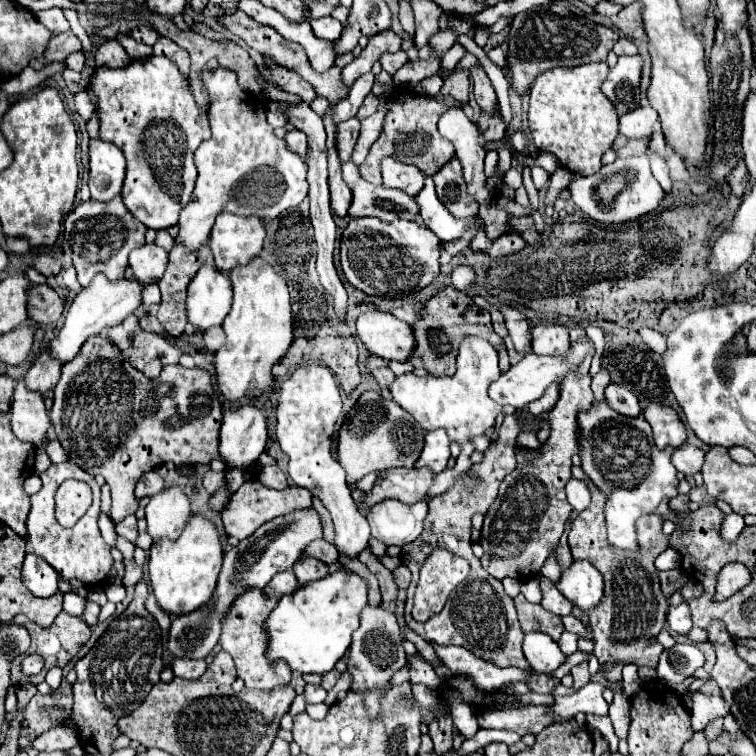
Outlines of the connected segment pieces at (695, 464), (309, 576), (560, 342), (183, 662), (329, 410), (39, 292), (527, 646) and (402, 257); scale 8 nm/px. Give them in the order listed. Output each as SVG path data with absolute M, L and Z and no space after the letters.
M686 442L680 448L676 448L676 452L672 454L672 464L678 472L686 476L694 476L696 472L700 472L704 464L704 452L698 446L692 446Z
M302 558L300 562L294 564L294 574L296 574L300 584L308 584L312 580L320 580L328 572L330 572L330 568L324 562L316 560L316 558Z
M556 320L538 324L532 328L532 352L536 354L564 354L568 352L568 344L570 344L570 336L568 336L568 328Z
M174 658L172 660L172 672L174 676L186 678L186 680L196 680L200 674L204 674L206 662L204 660L188 660L188 658Z
M320 364L300 366L288 380L284 380L278 390L276 418L276 438L282 452L290 458L288 476L294 484L308 488L314 496L322 500L336 528L336 548L348 556L358 556L358 552L364 550L368 544L370 526L368 520L358 512L346 484L346 474L334 458L332 448L336 440L336 430L342 420L342 398L338 382L330 368Z
M32 284L32 292L28 298L30 298L28 316L34 322L48 326L48 324L56 324L60 320L64 302L48 284Z
M528 632L524 634L524 656L532 670L536 672L552 672L560 664L564 664L564 654L558 644L544 632Z
M380 218L350 220L340 240L342 272L354 288L368 296L380 298L406 298L426 288L440 272L440 240L438 236L416 222L394 220L382 222Z

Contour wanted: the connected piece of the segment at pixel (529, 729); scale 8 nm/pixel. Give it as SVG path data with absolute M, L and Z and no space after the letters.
M548 704L542 706L526 706L526 708L510 708L510 710L486 710L478 714L480 728L502 728L514 730L520 736L524 734L538 734L550 724L566 722L564 718L554 720L550 716Z

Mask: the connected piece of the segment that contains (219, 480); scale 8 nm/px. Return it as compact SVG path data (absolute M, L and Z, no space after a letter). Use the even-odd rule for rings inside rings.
M208 470L206 474L204 474L204 488L208 490L208 494L216 494L222 486L224 486L224 472L212 472L212 470Z

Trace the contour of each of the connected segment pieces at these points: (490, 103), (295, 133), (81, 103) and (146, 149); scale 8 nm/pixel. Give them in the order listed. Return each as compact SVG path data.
M474 64L470 68L470 76L474 80L474 96L476 96L476 102L480 104L482 110L494 112L496 110L496 92L494 92L494 86L492 86L490 78L486 76L484 68L480 64Z
M288 128L286 144L294 152L300 152L300 156L306 156L306 152L308 152L308 136L302 130L298 130L298 128Z
M82 90L78 96L76 96L76 110L78 110L78 114L84 118L84 120L88 120L90 116L92 116L92 104L90 104L90 100L88 100L88 94Z
M146 56L144 60L132 60L124 68L96 68L92 78L92 90L98 96L100 114L100 138L116 144L126 158L126 180L122 188L122 200L126 208L146 228L168 230L178 224L182 208L188 204L196 182L194 152L208 138L208 118L202 112L194 96L190 94L188 82L182 78L178 68L162 56Z

